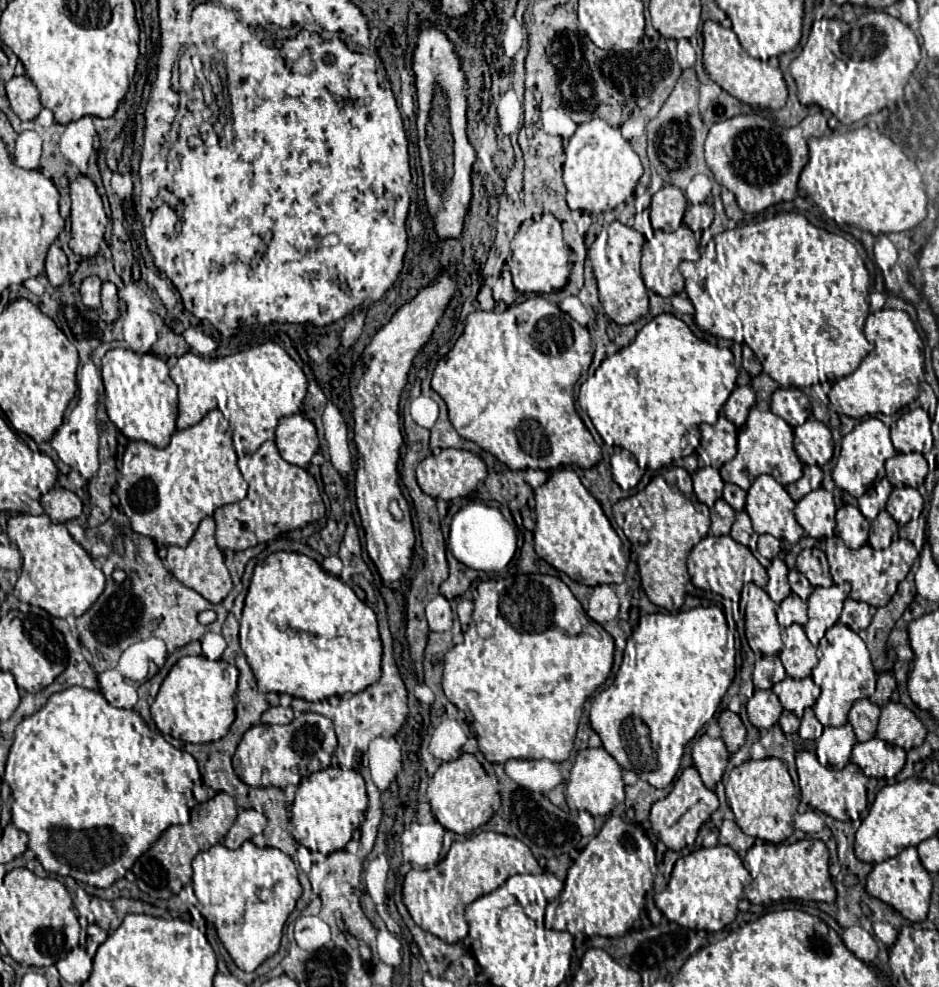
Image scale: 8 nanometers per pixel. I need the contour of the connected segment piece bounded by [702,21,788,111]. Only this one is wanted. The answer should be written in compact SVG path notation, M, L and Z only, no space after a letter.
M706 21L702 27L702 36L704 39L703 65L712 81L716 81L726 93L740 99L746 105L758 105L760 109L770 109L770 111L778 111L784 107L788 91L780 69L774 69L768 63L750 57L740 47L736 33L732 29L722 27L720 23Z

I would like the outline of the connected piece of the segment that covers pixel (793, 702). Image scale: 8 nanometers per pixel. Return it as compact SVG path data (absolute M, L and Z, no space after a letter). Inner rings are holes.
M786 677L784 681L776 683L772 691L778 695L784 709L792 711L796 717L802 717L806 707L812 707L820 695L820 689L814 685L810 677L806 679L792 679Z

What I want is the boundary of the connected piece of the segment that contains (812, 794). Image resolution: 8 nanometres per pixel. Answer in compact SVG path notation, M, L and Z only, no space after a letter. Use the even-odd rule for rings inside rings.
M800 751L796 755L796 767L798 767L802 801L806 805L810 805L812 809L818 809L818 811L822 811L838 821L852 821L854 817L860 817L866 811L868 777L854 763L848 763L842 771L832 771L832 769L822 767L814 753Z

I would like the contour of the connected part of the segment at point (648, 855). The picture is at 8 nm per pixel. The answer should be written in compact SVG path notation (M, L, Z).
M610 817L569 867L560 899L554 907L546 907L545 927L572 935L583 933L587 937L622 937L640 917L645 895L654 887L654 869L657 869L654 848L654 842L646 839L640 825Z

